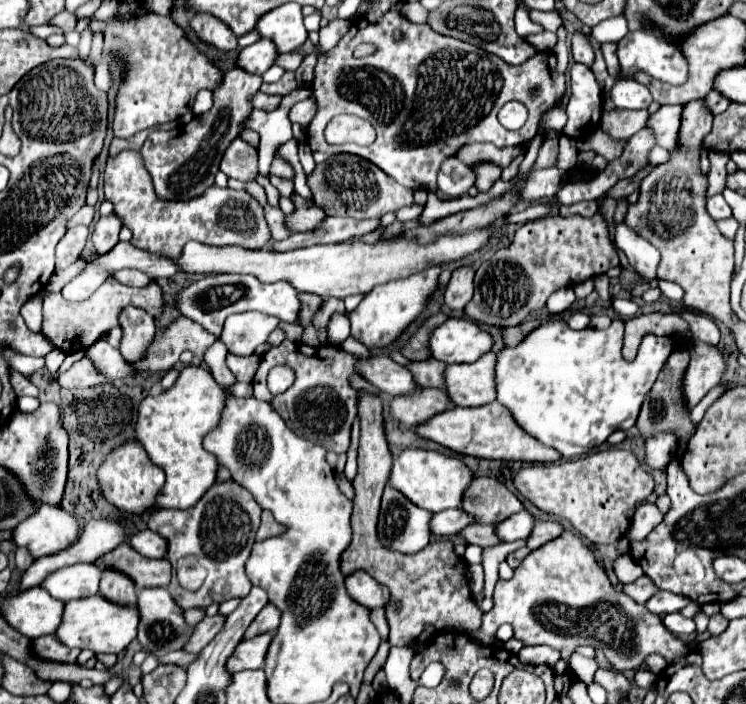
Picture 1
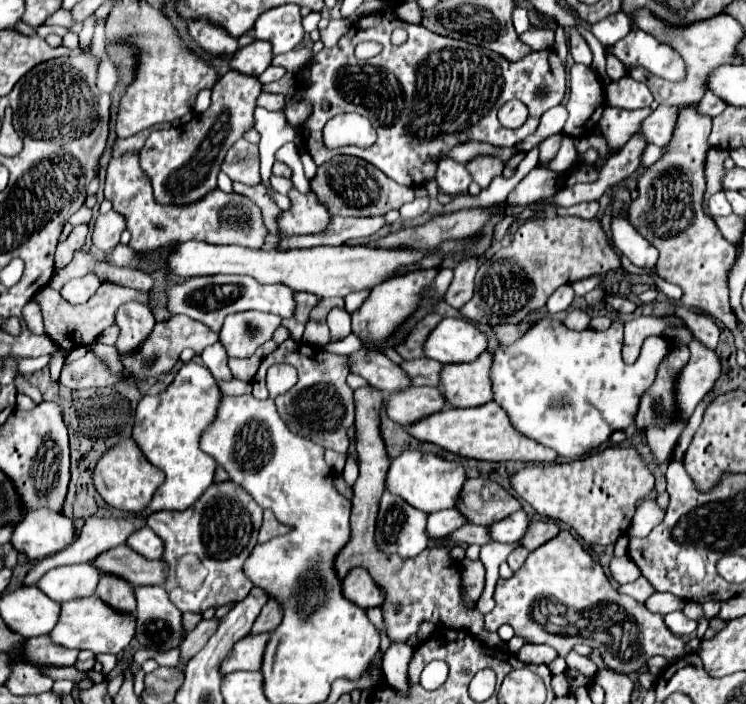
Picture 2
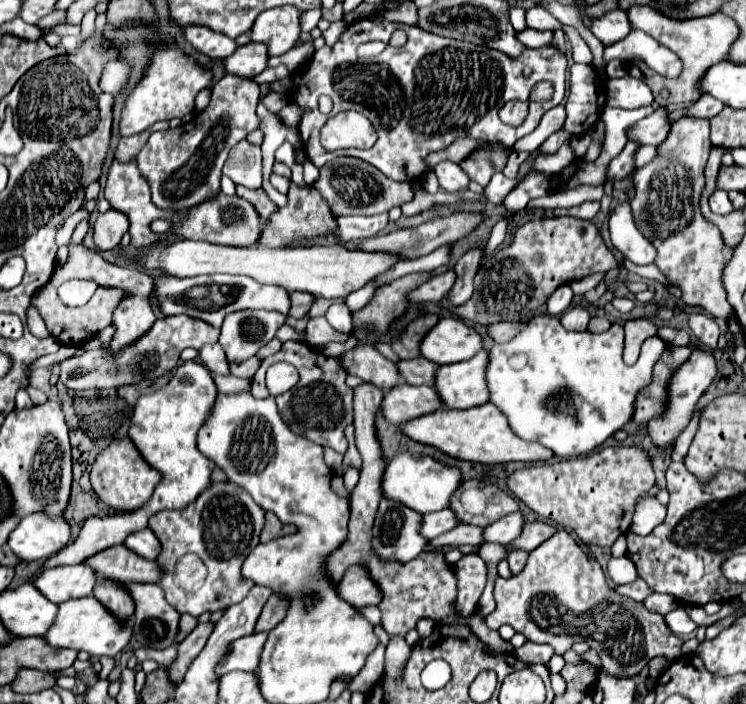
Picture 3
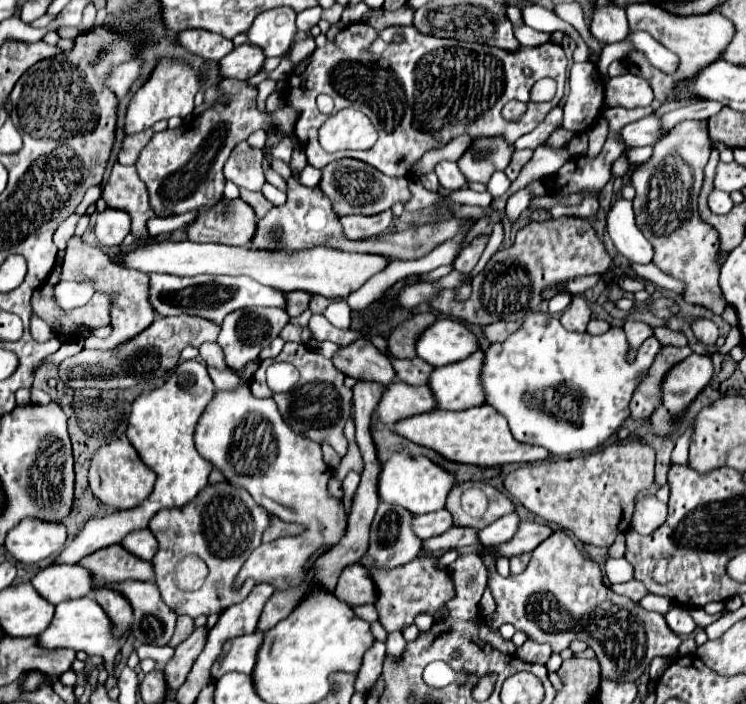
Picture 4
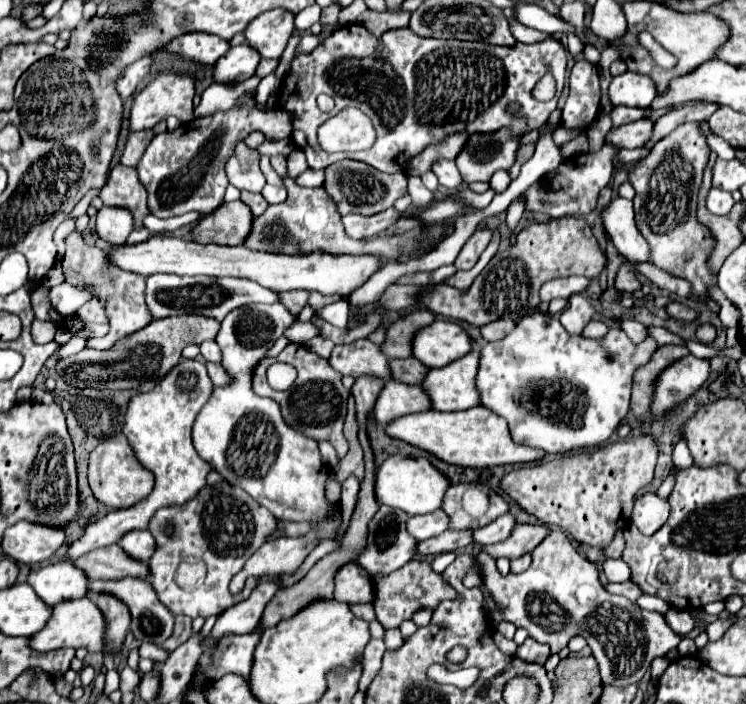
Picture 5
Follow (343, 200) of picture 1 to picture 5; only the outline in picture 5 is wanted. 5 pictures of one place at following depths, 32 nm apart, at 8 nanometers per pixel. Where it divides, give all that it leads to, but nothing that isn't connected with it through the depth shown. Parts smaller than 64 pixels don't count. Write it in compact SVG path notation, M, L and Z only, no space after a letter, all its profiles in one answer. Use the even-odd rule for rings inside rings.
M342 160L332 164L330 168L326 168L326 192L330 192L330 196L334 198L338 212L344 214L378 214L386 208L390 208L402 194L406 194L406 182L408 176L404 172L396 172L396 174L386 174L386 172L378 172L376 168L370 168L368 164L362 162L354 162L354 160Z

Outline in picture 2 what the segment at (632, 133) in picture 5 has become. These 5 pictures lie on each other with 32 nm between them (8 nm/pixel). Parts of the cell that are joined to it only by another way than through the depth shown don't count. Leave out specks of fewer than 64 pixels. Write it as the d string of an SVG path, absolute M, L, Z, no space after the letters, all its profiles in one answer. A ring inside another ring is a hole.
M658 106L642 124L638 134L644 136L648 144L662 146L666 140L670 140L670 132L674 130L678 118L678 108L676 106Z

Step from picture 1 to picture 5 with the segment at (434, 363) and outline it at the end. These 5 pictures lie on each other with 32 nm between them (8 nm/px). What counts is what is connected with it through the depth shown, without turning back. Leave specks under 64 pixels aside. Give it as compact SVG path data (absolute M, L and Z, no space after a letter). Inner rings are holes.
M414 358L388 360L388 366L390 366L390 378L404 384L422 384L422 380L428 374L428 368L418 364L418 360Z

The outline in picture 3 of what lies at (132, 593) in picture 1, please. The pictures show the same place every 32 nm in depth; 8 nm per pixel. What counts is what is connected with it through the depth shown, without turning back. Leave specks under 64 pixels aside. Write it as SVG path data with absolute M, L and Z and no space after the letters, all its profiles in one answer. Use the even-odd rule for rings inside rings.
M98 582L92 596L120 622L128 622L134 616L134 602L118 582Z

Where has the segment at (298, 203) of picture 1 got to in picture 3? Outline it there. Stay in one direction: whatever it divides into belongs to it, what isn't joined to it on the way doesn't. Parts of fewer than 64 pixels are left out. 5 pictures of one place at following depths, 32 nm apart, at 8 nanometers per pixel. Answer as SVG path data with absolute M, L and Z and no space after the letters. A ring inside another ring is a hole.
M290 180L290 190L288 190L288 204L284 208L278 208L276 212L270 214L266 222L262 222L262 232L258 238L260 246L268 248L296 248L300 246L302 240L312 240L314 236L328 236L336 232L336 218L330 212L328 202L314 192L314 188L300 188Z

